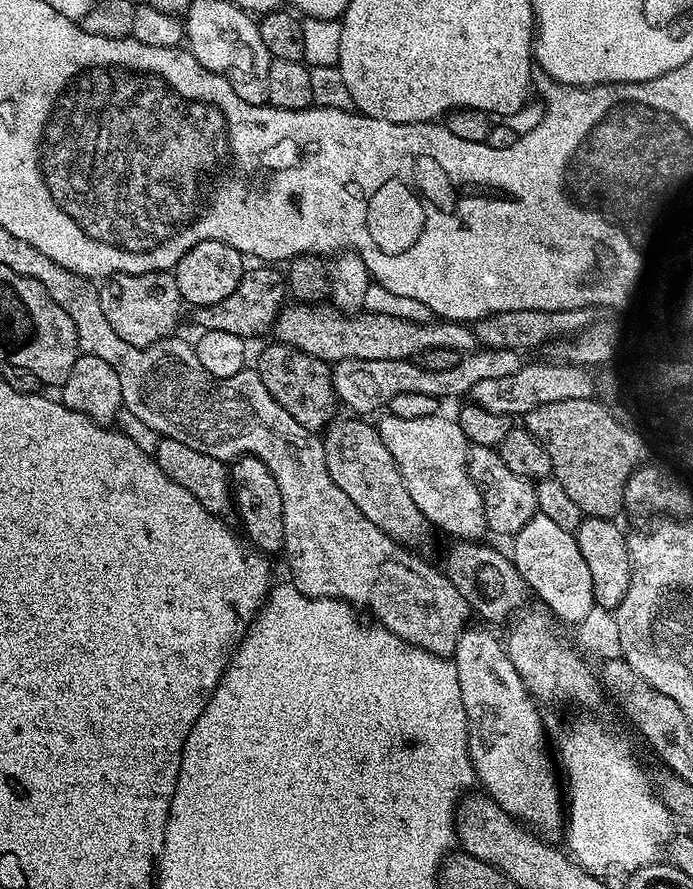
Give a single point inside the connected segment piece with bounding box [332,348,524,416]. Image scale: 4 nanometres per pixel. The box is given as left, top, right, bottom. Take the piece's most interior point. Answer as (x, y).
(364, 385)

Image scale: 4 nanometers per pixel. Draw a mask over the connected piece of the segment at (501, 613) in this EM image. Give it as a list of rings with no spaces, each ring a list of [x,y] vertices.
[[[470,540],[452,542],[444,556],[442,571],[450,582],[454,582],[458,594],[466,598],[469,609],[484,619],[481,621],[497,626],[503,620],[511,621],[521,611],[520,588],[522,592],[524,579],[505,553],[503,556],[498,549],[487,548],[486,545],[484,542]]]

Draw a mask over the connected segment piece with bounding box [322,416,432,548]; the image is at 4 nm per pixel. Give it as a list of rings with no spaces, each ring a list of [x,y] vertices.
[[[348,416],[346,420],[338,418],[328,425],[322,434],[326,468],[334,484],[354,502],[354,506],[362,510],[362,514],[366,515],[370,522],[379,526],[395,542],[408,548],[416,548],[420,541],[428,539],[432,534],[430,525],[406,489],[406,484],[402,481],[401,472],[398,470],[397,463],[394,462],[393,455],[390,454],[390,450],[386,449],[386,444],[382,442],[379,429],[373,423],[370,425],[366,422],[368,421],[365,419]]]

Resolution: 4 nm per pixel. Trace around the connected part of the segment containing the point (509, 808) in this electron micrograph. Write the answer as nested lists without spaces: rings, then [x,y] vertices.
[[[469,626],[458,638],[458,646],[454,653],[454,663],[458,670],[458,684],[462,691],[462,704],[468,718],[468,753],[474,766],[476,779],[483,791],[496,804],[502,806],[509,816],[515,816],[519,821],[528,823],[537,829],[554,830],[563,825],[562,792],[558,790],[560,782],[556,768],[546,752],[546,734],[542,716],[534,704],[528,688],[521,676],[510,662],[508,649],[495,636],[493,629],[488,626],[475,628]]]

